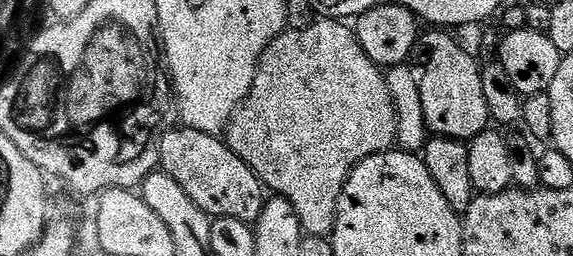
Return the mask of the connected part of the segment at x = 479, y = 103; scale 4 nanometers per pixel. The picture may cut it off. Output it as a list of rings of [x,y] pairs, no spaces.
[[[428,31],[419,38],[419,52],[428,53],[424,73],[419,74],[422,91],[422,115],[426,115],[429,134],[449,137],[455,141],[471,142],[481,131],[489,128],[486,94],[482,91],[482,65],[467,53],[448,31]]]

